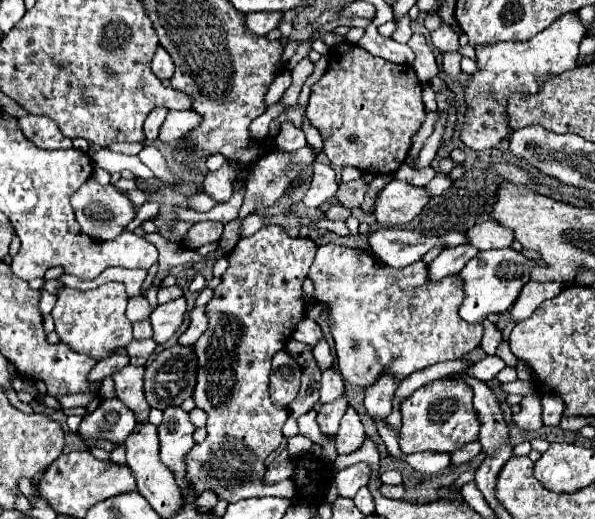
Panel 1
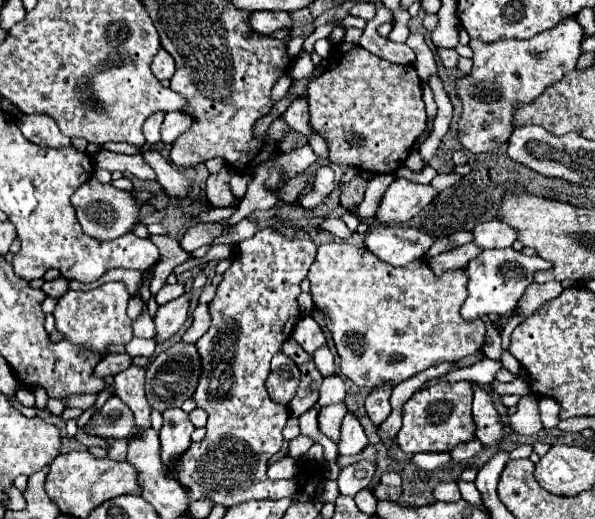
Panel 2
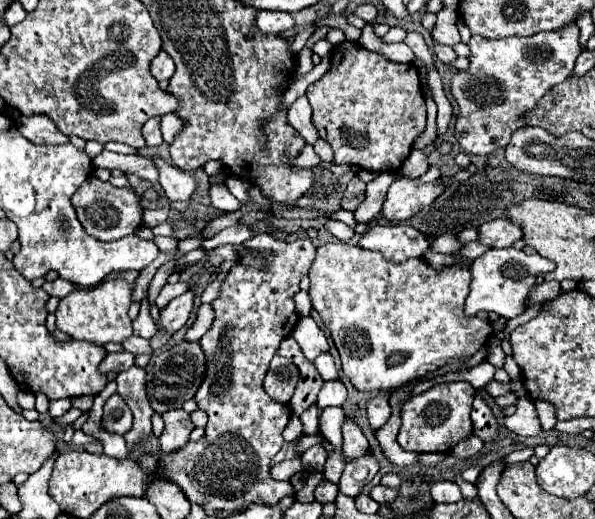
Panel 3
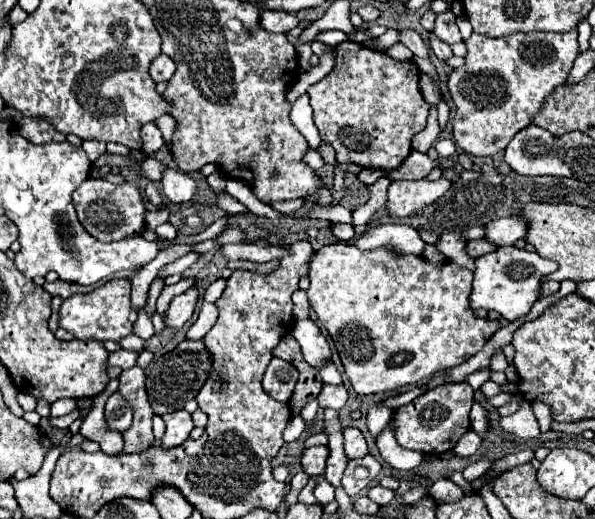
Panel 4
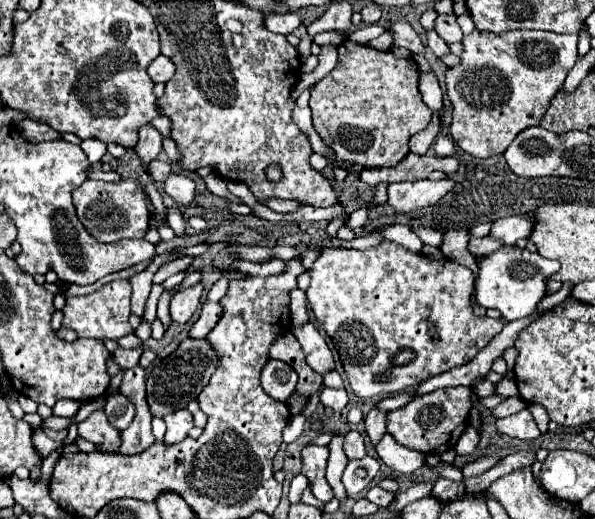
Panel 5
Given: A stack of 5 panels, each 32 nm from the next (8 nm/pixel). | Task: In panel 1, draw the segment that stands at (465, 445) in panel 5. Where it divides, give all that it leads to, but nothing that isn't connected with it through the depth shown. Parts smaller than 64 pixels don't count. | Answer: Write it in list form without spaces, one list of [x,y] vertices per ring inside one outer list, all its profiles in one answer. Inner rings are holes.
[[[476,440],[476,442],[472,442],[472,444],[466,444],[464,448],[458,448],[458,450],[452,452],[450,456],[452,456],[452,462],[454,462],[454,464],[466,464],[466,462],[470,462],[480,450],[482,450],[482,448],[480,448],[480,442]]]

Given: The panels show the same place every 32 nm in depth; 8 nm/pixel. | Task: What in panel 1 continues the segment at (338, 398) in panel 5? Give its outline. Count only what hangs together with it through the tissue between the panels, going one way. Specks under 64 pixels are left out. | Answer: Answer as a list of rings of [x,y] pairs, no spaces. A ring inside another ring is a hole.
[[[326,370],[322,374],[322,388],[320,388],[320,404],[334,402],[344,394],[344,380],[336,370]]]

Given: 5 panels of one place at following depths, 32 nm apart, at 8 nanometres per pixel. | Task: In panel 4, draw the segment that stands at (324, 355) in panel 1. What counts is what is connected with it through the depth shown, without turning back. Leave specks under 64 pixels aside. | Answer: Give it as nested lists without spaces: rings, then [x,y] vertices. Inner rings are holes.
[[[328,362],[324,366],[324,370],[320,370],[324,384],[342,384],[342,378],[340,376],[334,376],[334,372],[338,372],[338,370],[336,370],[336,366],[332,362]]]

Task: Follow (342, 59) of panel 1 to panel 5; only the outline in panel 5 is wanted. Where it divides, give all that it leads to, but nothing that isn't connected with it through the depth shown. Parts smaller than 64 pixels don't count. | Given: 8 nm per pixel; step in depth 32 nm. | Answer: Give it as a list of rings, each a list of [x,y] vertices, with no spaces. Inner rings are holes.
[[[344,40],[338,46],[338,64],[334,70],[322,78],[310,94],[312,126],[318,136],[336,152],[336,158],[344,164],[356,164],[362,168],[396,166],[408,154],[408,140],[416,132],[422,132],[430,124],[430,110],[422,102],[418,90],[420,70],[412,58],[396,56],[394,52],[378,52],[370,46],[362,46]]]

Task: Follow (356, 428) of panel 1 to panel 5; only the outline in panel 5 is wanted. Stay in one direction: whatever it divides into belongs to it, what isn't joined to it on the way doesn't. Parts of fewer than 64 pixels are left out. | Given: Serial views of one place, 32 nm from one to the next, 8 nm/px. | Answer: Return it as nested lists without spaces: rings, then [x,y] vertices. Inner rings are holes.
[[[348,432],[344,436],[344,454],[348,456],[348,460],[360,460],[366,456],[366,448],[364,448],[364,438],[358,432]]]

